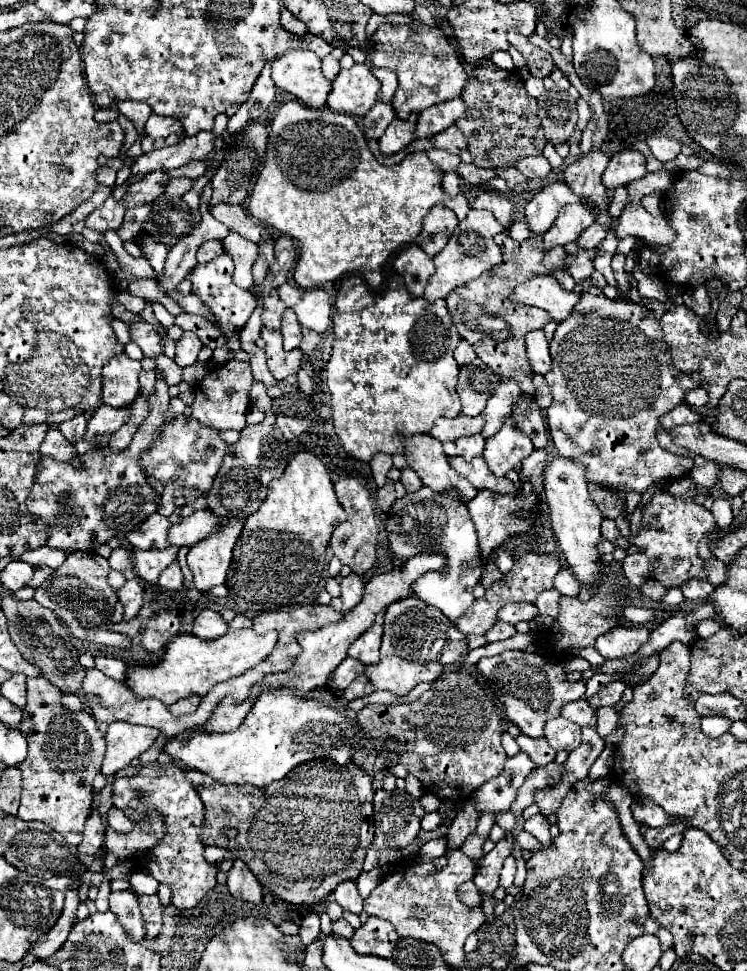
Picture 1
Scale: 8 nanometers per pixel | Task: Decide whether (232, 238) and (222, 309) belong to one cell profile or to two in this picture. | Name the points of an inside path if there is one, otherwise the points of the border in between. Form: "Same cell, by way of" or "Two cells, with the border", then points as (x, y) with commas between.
Two cells, with the border (224, 252), (231, 254), (232, 262), (234, 263), (234, 275), (232, 280), (243, 289), (253, 290)

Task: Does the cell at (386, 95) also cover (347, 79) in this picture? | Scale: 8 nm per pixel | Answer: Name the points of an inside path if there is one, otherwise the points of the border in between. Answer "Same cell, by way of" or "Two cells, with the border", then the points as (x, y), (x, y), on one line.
Two cells, with the border (370, 65), (372, 72), (374, 72), (375, 74), (375, 77), (377, 77), (377, 79), (379, 79), (379, 81), (381, 82), (378, 100)

